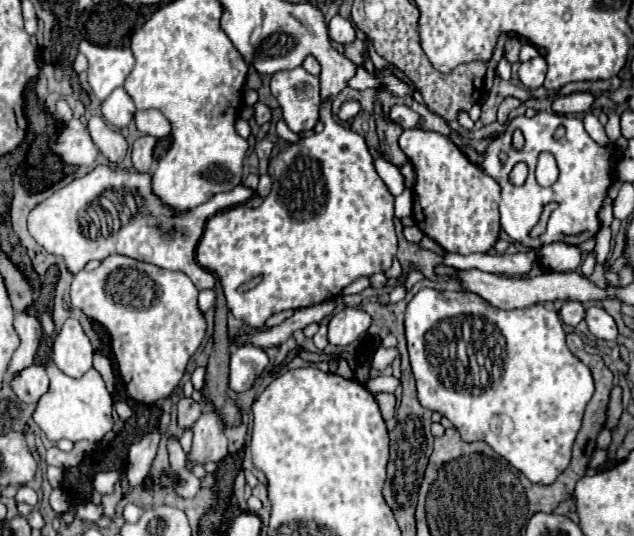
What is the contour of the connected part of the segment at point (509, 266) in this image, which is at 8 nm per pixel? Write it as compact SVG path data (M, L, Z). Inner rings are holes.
M532 248L528 252L518 252L518 254L450 254L444 252L442 260L446 266L468 270L468 268L478 268L482 272L492 272L492 274L506 274L506 276L528 276L532 266L538 260L540 248Z

